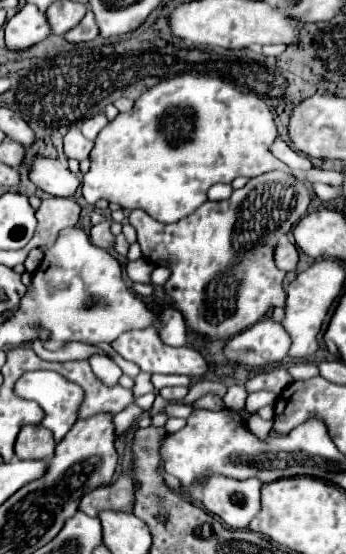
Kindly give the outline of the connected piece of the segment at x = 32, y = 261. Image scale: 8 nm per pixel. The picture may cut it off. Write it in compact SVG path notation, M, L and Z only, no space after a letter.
M35 248L30 251L27 259L24 262L25 266L25 272L29 272L29 274L33 274L37 268L39 267L39 264L41 264L41 260L43 260L44 253L40 248Z

